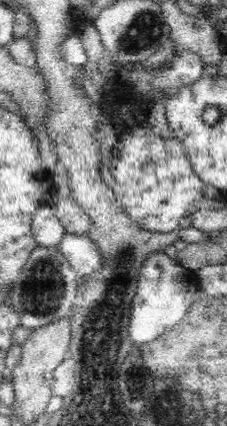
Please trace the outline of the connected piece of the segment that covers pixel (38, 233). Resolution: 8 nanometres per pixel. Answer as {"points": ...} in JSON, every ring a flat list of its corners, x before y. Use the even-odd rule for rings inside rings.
{"points":[[47,204,36,211,33,218,33,237,37,248,59,247,66,235,64,224,56,216,52,204]]}

